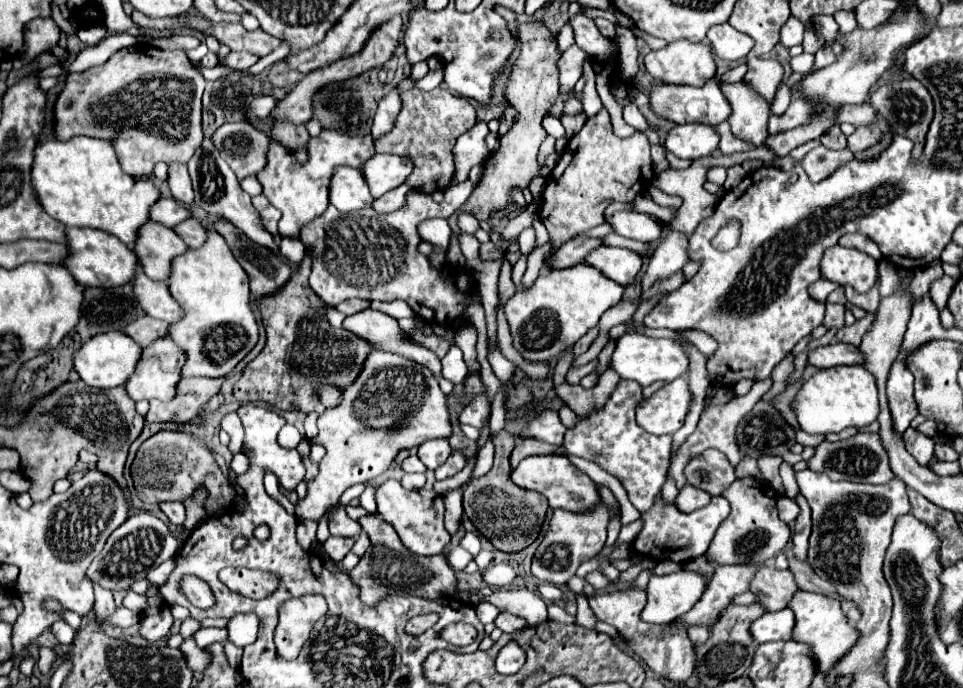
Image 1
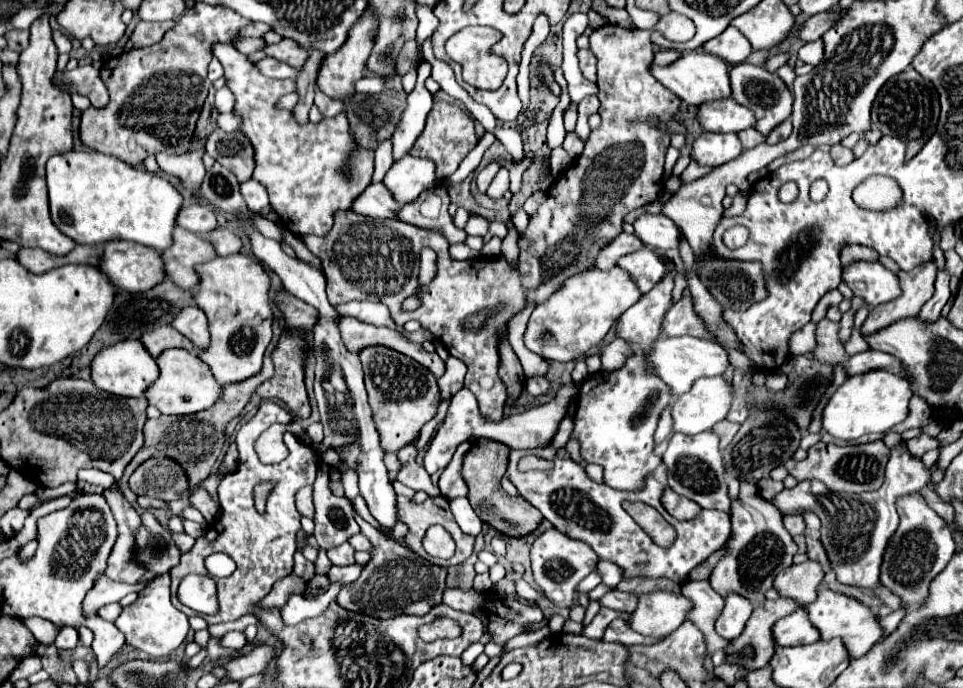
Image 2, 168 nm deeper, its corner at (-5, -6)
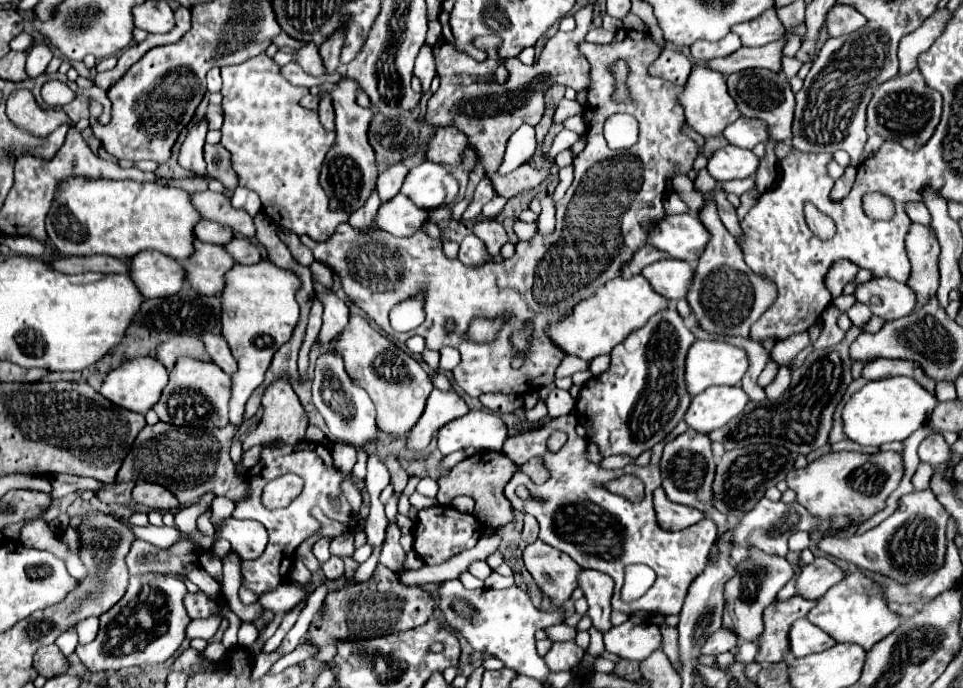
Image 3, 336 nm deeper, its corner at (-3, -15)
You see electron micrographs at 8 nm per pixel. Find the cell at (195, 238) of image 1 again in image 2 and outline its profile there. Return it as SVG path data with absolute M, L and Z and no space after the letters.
M215 228L215 230L211 230L211 232L205 236L205 240L211 242L211 246L215 248L217 256L235 254L235 252L239 252L239 248L241 248L241 240L239 240L233 232L229 232L229 230L225 230L225 228Z

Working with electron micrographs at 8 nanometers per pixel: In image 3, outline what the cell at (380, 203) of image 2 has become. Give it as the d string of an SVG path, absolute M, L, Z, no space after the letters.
M399 193L395 199L379 207L375 223L379 229L389 231L395 237L411 237L429 219L431 219L431 211L417 207L415 203L411 203L409 197Z

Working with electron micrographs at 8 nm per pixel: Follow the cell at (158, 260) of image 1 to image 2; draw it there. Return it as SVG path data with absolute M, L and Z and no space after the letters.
M181 226L173 228L173 244L161 254L165 264L165 276L179 288L191 290L197 286L197 274L193 270L195 264L209 262L215 258L213 246L205 242L205 238L183 230Z

